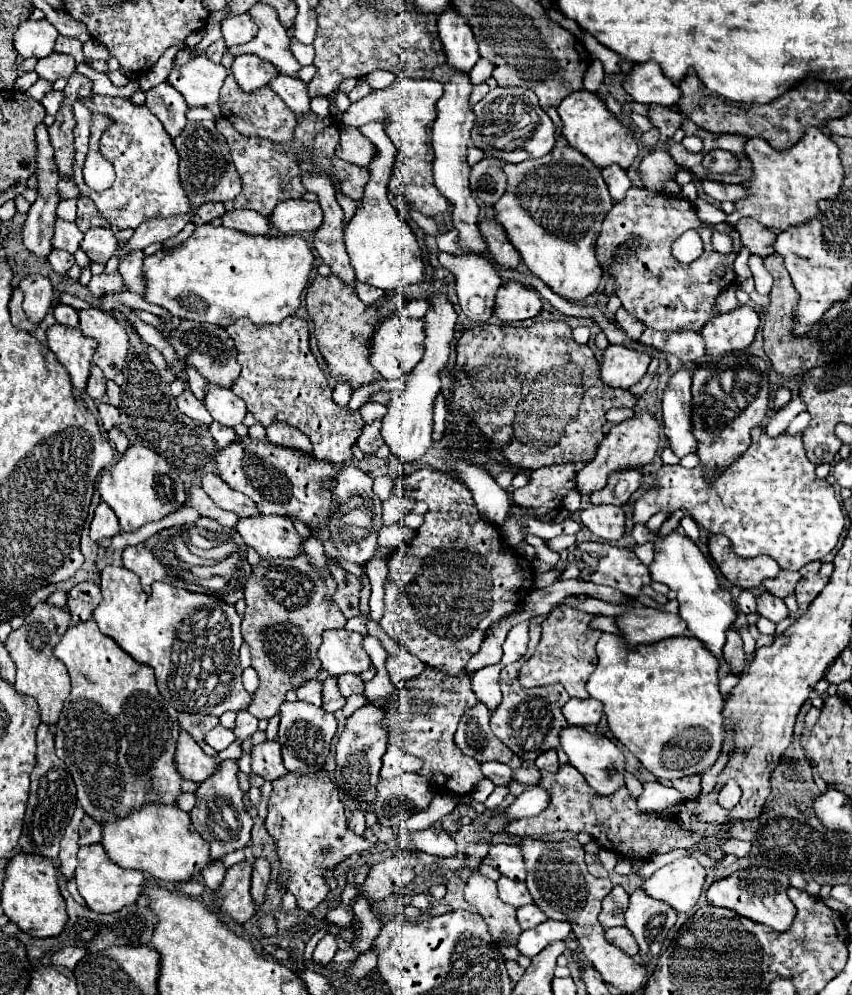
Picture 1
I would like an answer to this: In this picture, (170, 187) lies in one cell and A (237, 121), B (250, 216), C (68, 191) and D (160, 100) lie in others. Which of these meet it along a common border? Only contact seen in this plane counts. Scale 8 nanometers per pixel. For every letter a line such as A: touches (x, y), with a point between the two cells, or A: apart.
A: apart
B: apart
C: touches (77, 186)
D: touches (163, 126)

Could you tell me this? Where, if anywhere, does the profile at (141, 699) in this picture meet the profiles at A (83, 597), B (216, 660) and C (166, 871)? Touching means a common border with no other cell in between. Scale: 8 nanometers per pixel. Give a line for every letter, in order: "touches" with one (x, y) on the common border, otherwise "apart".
A: touches (81, 621)
B: touches (138, 662)
C: touches (138, 809)

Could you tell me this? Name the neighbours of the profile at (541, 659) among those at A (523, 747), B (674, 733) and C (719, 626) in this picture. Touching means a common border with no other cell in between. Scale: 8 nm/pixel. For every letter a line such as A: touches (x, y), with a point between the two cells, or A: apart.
A: touches (553, 684)
B: touches (595, 666)
C: apart

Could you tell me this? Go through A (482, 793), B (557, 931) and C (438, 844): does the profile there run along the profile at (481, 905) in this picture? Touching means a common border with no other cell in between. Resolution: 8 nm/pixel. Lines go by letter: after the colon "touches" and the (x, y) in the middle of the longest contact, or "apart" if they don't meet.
A: apart
B: touches (517, 943)
C: apart

